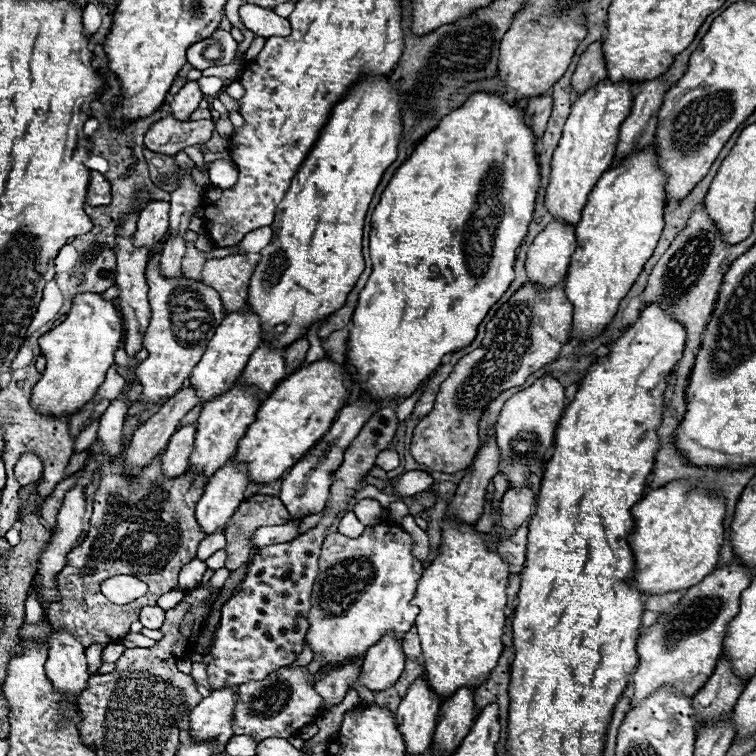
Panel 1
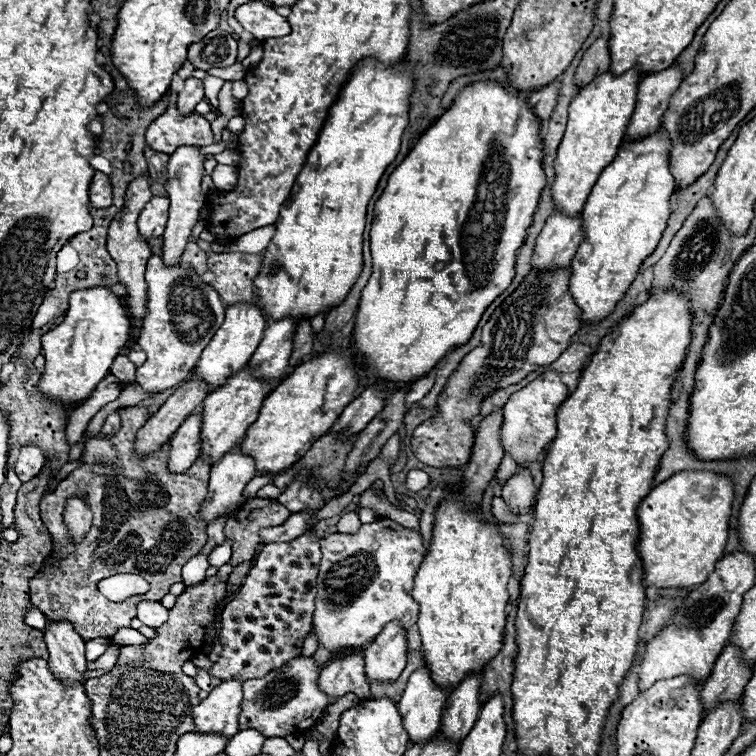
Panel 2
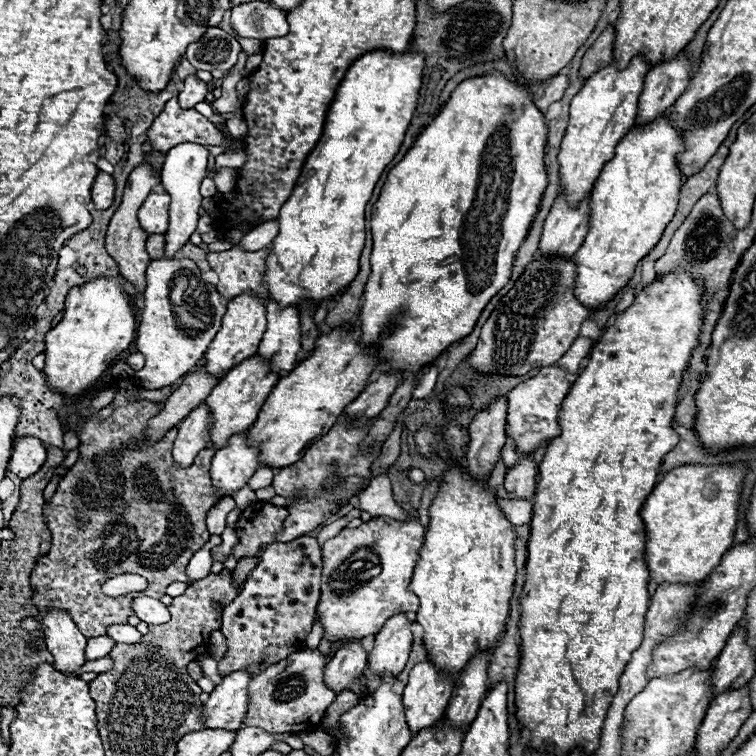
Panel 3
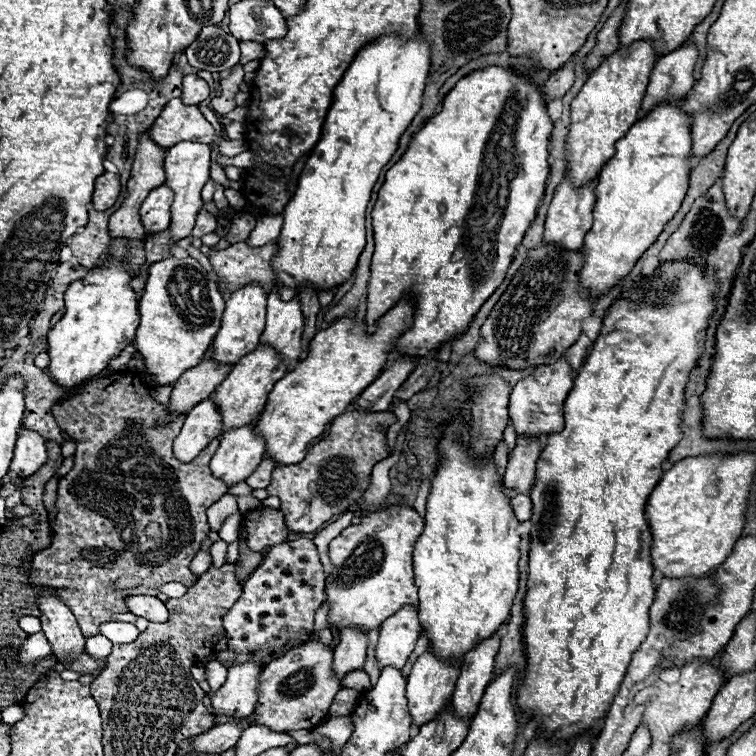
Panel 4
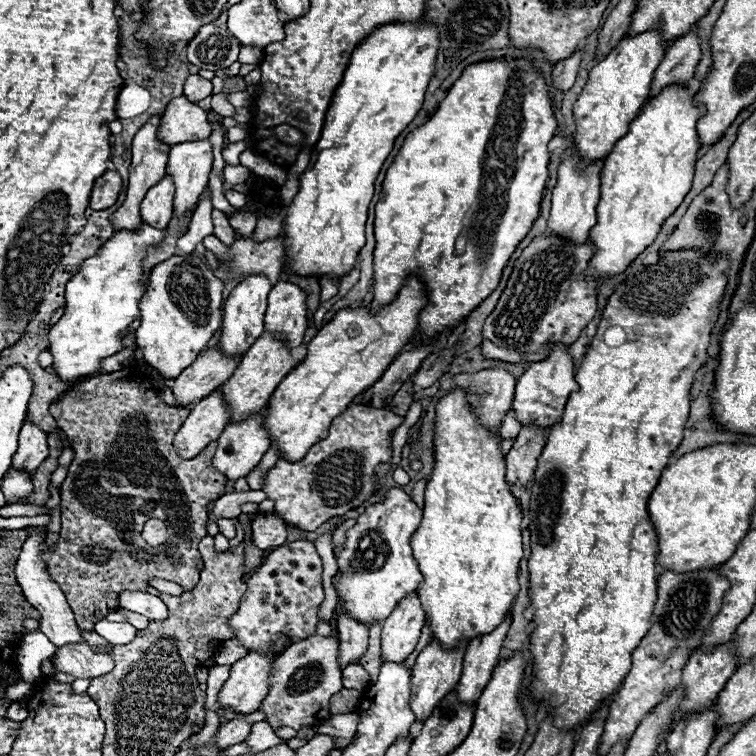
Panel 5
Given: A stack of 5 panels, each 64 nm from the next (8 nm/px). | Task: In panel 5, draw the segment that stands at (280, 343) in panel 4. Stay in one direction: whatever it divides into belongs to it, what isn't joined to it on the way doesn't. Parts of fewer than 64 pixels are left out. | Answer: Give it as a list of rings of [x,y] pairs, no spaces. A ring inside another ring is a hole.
[[[278,280],[268,294],[268,310],[264,316],[266,328],[272,328],[272,332],[284,332],[284,336],[288,336],[288,348],[302,344],[308,326],[306,296],[308,294],[302,288],[292,288],[286,280]]]

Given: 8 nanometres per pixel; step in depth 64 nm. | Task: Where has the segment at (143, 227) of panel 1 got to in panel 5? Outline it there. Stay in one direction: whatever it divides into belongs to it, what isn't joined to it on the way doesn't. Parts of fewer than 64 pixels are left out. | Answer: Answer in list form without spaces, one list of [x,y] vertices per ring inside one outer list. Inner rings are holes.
[[[166,174],[158,184],[154,184],[146,198],[142,200],[140,204],[140,214],[142,214],[142,220],[148,220],[148,224],[152,224],[154,228],[166,228],[170,218],[172,218],[172,212],[174,212],[174,182],[172,182],[172,176]]]

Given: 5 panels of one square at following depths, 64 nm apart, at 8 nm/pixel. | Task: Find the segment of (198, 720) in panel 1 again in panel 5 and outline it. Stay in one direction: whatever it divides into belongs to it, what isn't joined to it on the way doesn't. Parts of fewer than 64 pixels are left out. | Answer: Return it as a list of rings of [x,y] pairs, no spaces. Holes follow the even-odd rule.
[[[274,648],[268,652],[254,650],[240,658],[230,668],[230,678],[218,694],[220,706],[230,706],[234,712],[254,712],[268,694],[268,678],[274,660],[280,656]]]

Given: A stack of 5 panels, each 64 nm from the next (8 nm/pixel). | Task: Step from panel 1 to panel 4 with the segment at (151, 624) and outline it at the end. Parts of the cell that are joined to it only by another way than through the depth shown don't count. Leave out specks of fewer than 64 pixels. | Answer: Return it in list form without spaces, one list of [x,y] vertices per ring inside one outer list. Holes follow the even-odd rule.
[[[140,594],[140,596],[126,596],[126,606],[132,614],[136,616],[142,616],[150,622],[164,622],[168,620],[168,610],[164,606],[162,600],[158,600],[156,596],[146,596],[146,594]]]

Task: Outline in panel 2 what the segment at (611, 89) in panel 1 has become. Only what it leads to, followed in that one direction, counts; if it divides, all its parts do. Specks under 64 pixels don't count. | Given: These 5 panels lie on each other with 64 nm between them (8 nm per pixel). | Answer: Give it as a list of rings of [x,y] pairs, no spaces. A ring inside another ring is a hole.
[[[632,68],[620,76],[604,72],[592,82],[580,88],[570,104],[568,126],[556,156],[556,184],[552,184],[552,198],[556,208],[564,208],[570,216],[582,210],[588,192],[596,184],[600,172],[614,160],[618,146],[622,144],[626,126],[636,108],[636,92],[642,74]]]

